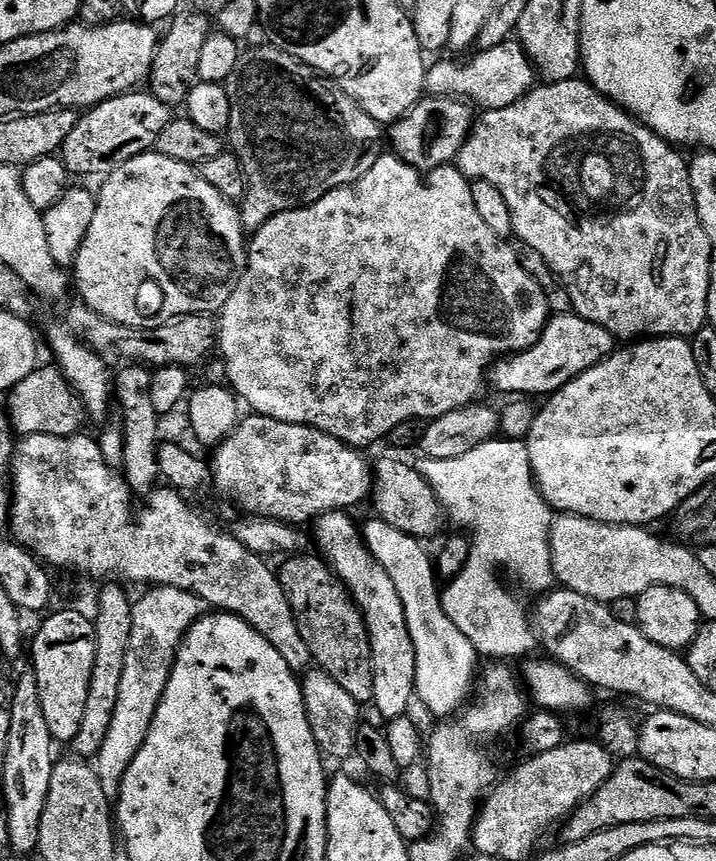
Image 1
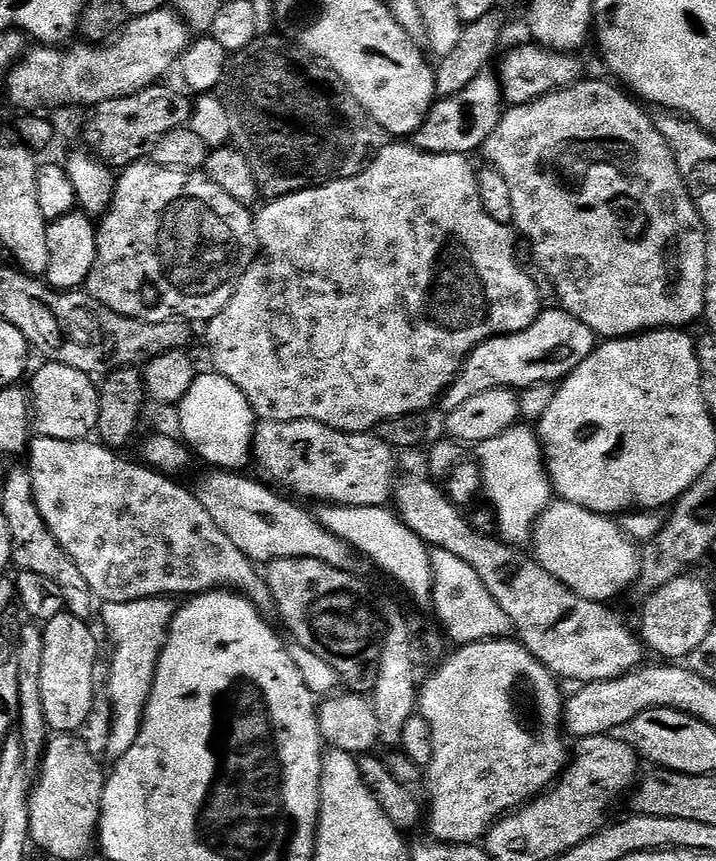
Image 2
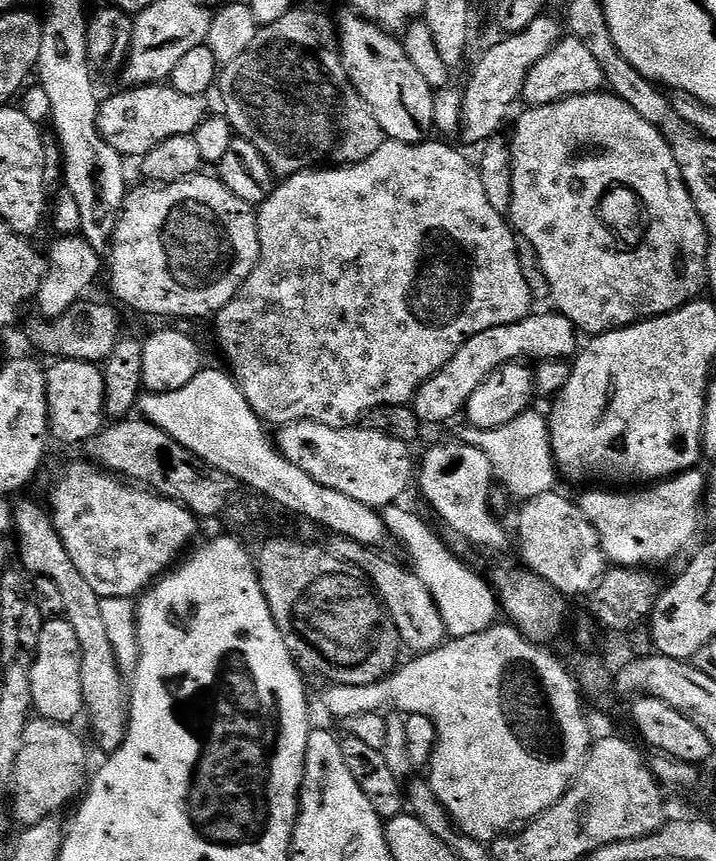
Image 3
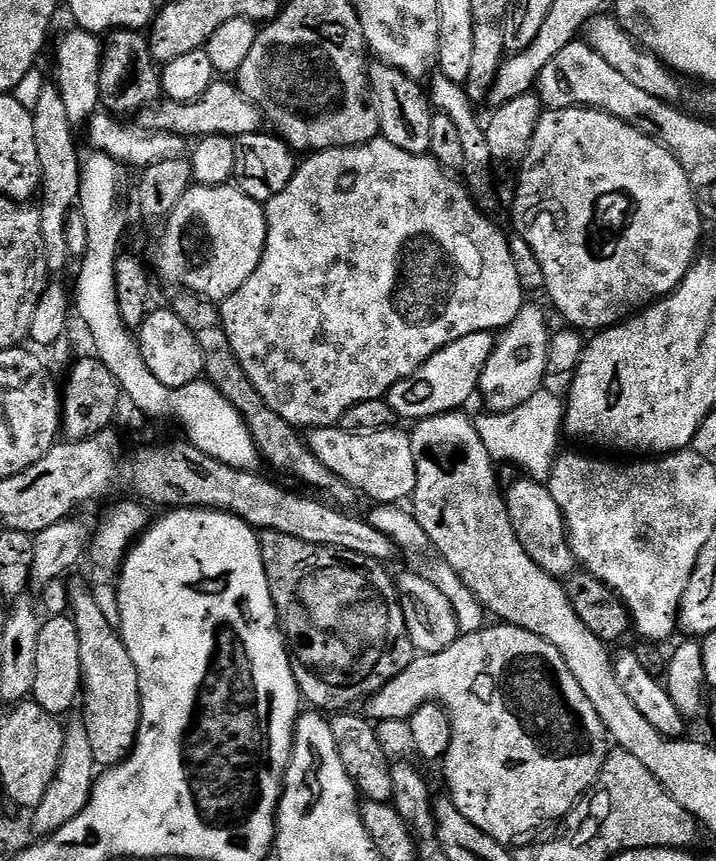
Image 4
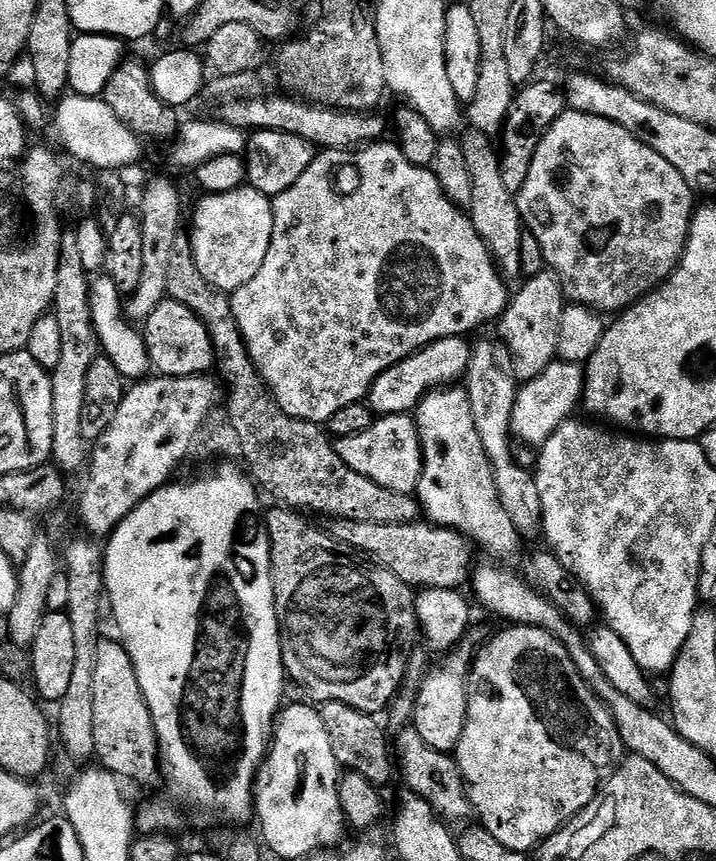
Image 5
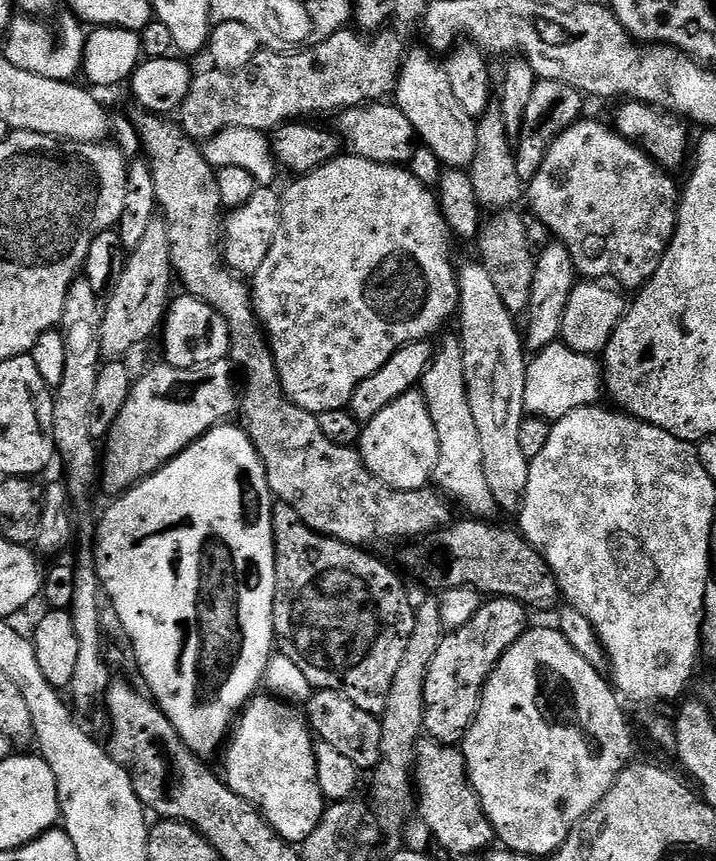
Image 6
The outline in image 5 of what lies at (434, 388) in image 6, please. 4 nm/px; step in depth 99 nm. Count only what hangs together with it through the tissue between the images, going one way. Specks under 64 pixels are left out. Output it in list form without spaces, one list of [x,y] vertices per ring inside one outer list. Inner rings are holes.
[[[445,386],[428,392],[420,399],[414,419],[424,451],[422,478],[415,490],[423,515],[440,528],[461,532],[486,555],[496,560],[510,559],[522,545],[522,538],[498,498],[492,463],[482,450],[482,438],[478,438],[474,426],[467,387]]]

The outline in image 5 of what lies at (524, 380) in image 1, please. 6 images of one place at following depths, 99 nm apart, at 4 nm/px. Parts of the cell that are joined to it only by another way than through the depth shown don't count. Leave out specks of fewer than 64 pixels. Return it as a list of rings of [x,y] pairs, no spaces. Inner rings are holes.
[[[465,337],[442,338],[406,357],[402,362],[390,366],[390,370],[378,374],[374,386],[367,394],[366,403],[377,417],[415,413],[420,399],[428,392],[433,392],[435,388],[455,385],[467,377],[469,355],[470,344]]]

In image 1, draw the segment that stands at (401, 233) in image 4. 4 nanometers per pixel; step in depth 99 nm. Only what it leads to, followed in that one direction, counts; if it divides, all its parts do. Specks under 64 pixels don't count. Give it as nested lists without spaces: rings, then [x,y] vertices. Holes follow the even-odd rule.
[[[382,154],[378,158],[378,162],[374,162],[374,166],[370,166],[370,170],[366,174],[362,174],[362,178],[358,178],[354,183],[342,186],[338,190],[330,190],[330,194],[318,198],[318,202],[305,204],[294,209],[293,212],[283,212],[270,218],[251,237],[248,246],[248,265],[244,268],[244,273],[240,275],[238,286],[234,286],[234,294],[230,294],[230,298],[226,298],[226,306],[222,306],[218,313],[218,356],[220,352],[221,358],[224,359],[224,372],[228,375],[229,382],[227,381],[227,383],[230,385],[231,391],[243,403],[245,400],[252,407],[249,409],[257,416],[269,416],[282,422],[305,424],[311,428],[317,428],[338,438],[343,444],[351,444],[357,450],[364,450],[367,444],[372,444],[375,440],[383,441],[390,434],[390,430],[394,430],[394,426],[407,420],[423,420],[425,422],[437,420],[442,418],[442,414],[450,414],[450,410],[458,410],[477,403],[483,397],[480,395],[484,392],[484,384],[486,388],[486,377],[489,375],[492,365],[497,360],[503,360],[506,356],[515,356],[517,352],[525,352],[527,348],[534,346],[534,342],[538,342],[538,338],[544,333],[544,328],[550,319],[546,294],[542,294],[542,286],[538,286],[538,282],[534,282],[534,278],[530,278],[530,274],[526,274],[526,270],[522,270],[522,266],[518,266],[515,247],[511,243],[508,245],[508,242],[505,237],[496,234],[486,224],[482,214],[478,214],[478,206],[474,206],[471,183],[462,175],[459,168],[449,166],[423,173],[397,159],[394,155]]]

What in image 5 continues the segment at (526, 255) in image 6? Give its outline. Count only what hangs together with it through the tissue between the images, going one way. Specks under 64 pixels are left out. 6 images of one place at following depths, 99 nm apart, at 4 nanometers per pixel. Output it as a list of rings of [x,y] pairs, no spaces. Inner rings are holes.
[[[471,127],[459,137],[459,142],[462,146],[462,154],[466,154],[466,166],[470,169],[470,181],[474,189],[470,206],[466,210],[472,217],[474,230],[478,230],[482,242],[486,242],[500,275],[505,278],[519,277],[522,266],[520,251],[526,229],[524,219],[520,217],[520,211],[516,205],[515,195],[510,190],[506,190],[503,182],[499,151],[491,137]]]

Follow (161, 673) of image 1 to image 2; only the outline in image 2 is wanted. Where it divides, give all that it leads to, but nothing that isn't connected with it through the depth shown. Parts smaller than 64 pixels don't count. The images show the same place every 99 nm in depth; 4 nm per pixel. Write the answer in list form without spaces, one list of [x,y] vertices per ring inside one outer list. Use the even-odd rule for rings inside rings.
[[[168,598],[104,604],[104,624],[112,631],[112,665],[108,668],[108,700],[112,703],[112,725],[108,728],[109,761],[115,762],[138,742],[144,711],[156,673],[156,663],[168,637],[168,625],[177,605]]]

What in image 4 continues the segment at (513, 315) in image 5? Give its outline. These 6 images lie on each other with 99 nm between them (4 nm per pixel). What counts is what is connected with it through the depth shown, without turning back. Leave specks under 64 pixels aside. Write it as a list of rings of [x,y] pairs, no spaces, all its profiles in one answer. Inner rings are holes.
[[[532,302],[525,303],[524,308],[510,322],[507,328],[499,333],[496,346],[486,366],[480,375],[479,399],[484,399],[484,404],[489,413],[509,412],[522,402],[528,402],[534,394],[538,394],[545,387],[544,379],[550,376],[548,366],[548,342],[550,327],[548,316]]]

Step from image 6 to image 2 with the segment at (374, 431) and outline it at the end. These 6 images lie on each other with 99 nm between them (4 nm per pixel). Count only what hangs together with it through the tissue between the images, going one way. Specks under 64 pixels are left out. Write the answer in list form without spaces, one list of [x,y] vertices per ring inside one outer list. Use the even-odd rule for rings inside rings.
[[[260,420],[255,434],[252,435],[251,459],[254,464],[256,460],[256,468],[260,471],[258,476],[263,483],[275,486],[304,502],[316,500],[315,502],[320,504],[342,506],[384,506],[393,499],[394,485],[398,479],[397,453],[390,446],[386,446],[386,442],[382,442],[379,436],[363,432],[339,432],[313,420]]]

